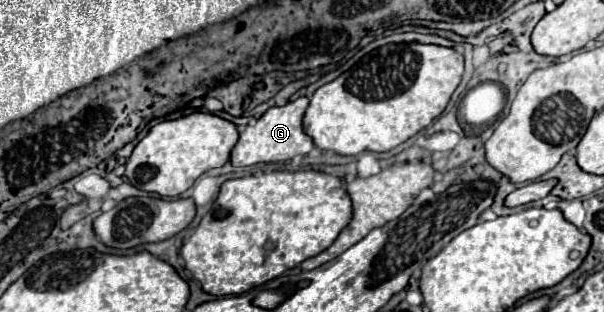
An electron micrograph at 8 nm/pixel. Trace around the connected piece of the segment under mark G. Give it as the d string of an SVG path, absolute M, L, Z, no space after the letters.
M298 97L296 101L286 103L284 107L268 109L254 125L248 125L244 133L240 133L240 139L230 155L230 163L234 167L244 167L256 163L280 163L280 161L290 161L296 155L308 155L314 143L302 129L302 115L306 107L308 107L308 99Z

